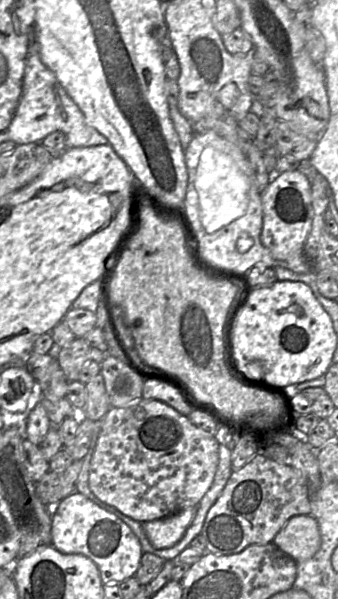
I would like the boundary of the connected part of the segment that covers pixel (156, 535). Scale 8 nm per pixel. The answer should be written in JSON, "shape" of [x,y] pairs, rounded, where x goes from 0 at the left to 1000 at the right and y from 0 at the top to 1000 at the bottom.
{"shape":[[[559,846],[488,865],[426,871],[420,876],[453,913],[491,917],[533,903],[577,858],[580,846]]]}

